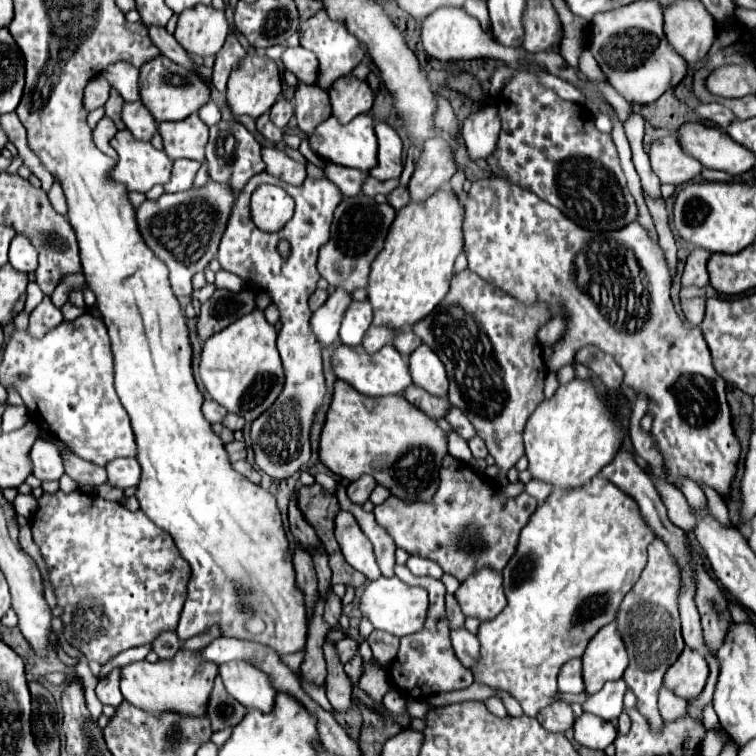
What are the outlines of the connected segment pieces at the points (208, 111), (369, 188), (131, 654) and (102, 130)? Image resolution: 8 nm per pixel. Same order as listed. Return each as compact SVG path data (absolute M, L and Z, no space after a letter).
M210 101L208 105L204 105L200 111L198 111L198 115L202 117L202 119L206 119L208 121L208 127L212 127L214 123L218 123L222 117L220 117L220 111L218 111L218 107Z
M366 177L364 183L362 183L362 193L368 195L368 197L376 197L378 193L384 193L388 195L392 189L398 187L398 179L392 179L392 181L378 181L374 177Z
M149 643L119 653L102 666L100 675L98 677L99 681L108 676L114 668L123 667L124 665L127 665L133 661L144 660L148 653L151 651L152 644Z
M102 117L100 123L98 123L96 129L94 129L94 143L96 143L96 147L98 147L102 153L106 153L108 157L114 157L114 159L118 159L118 155L116 155L116 151L110 147L110 137L114 137L116 131L118 131L118 129L114 127L114 123L112 123L110 119L106 119L106 117Z

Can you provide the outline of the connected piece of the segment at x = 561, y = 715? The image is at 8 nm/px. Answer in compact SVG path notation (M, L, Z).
M564 701L562 703L552 703L550 707L542 709L536 719L542 727L546 727L546 731L554 731L554 733L566 733L574 725L572 709Z

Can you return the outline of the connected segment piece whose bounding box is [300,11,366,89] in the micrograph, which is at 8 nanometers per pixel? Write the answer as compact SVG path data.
M318 11L314 17L310 17L306 23L302 23L300 45L316 55L316 59L318 59L316 85L322 89L330 89L334 79L338 79L340 75L348 75L366 57L366 47L362 47L362 43L358 43L358 39L354 35L350 35L342 23L328 19L326 11Z

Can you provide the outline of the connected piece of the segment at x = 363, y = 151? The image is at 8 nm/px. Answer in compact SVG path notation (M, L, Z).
M364 113L352 119L350 125L342 125L338 123L336 117L330 117L326 123L316 127L314 135L310 137L310 145L314 153L326 161L332 161L344 167L354 167L360 171L370 171L376 165L376 147L378 147L376 133L374 133L374 119L368 113Z

